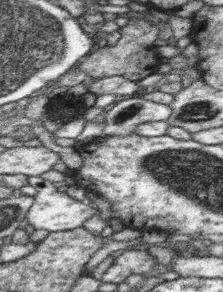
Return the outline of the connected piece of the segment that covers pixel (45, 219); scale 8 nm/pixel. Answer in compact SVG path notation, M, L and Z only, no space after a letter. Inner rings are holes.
M40 176L28 177L28 184L33 186L37 194L35 194L35 202L33 206L29 208L29 213L27 214L28 224L31 224L35 229L43 228L43 230L51 232L68 231L77 227L83 227L83 224L100 214L96 210L96 206L92 204L86 204L81 200L75 200L75 198L70 198L66 192L60 192L57 188L58 185L52 184L49 181L43 180Z

